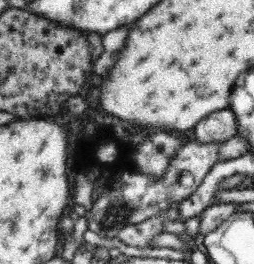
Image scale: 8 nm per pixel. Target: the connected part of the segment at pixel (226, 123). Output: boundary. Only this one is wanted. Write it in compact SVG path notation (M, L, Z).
M228 107L217 110L209 116L201 119L201 122L194 128L192 136L197 142L227 142L236 134L237 130L235 113Z

